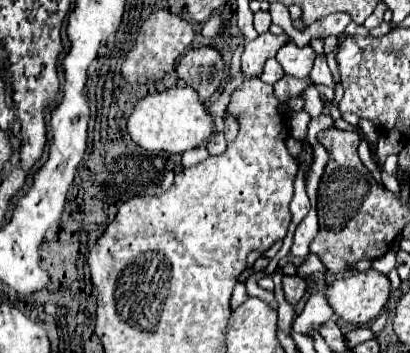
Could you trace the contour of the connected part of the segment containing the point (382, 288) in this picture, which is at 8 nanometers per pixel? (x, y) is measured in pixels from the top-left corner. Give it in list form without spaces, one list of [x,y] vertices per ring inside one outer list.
[[[367,269],[333,281],[327,289],[327,299],[341,319],[353,325],[365,325],[383,311],[389,291],[391,283],[387,275]]]

